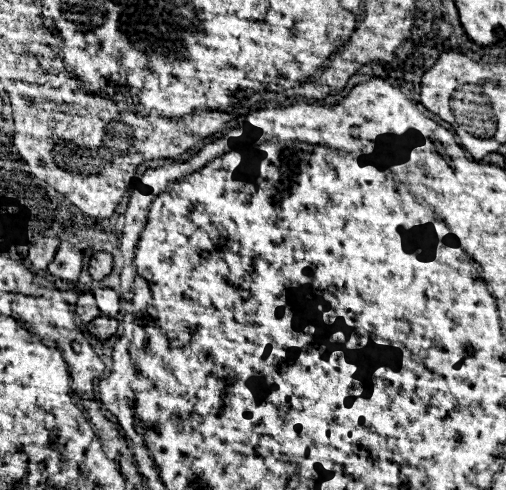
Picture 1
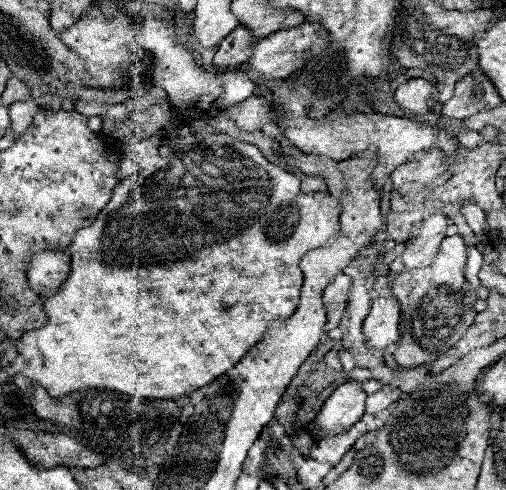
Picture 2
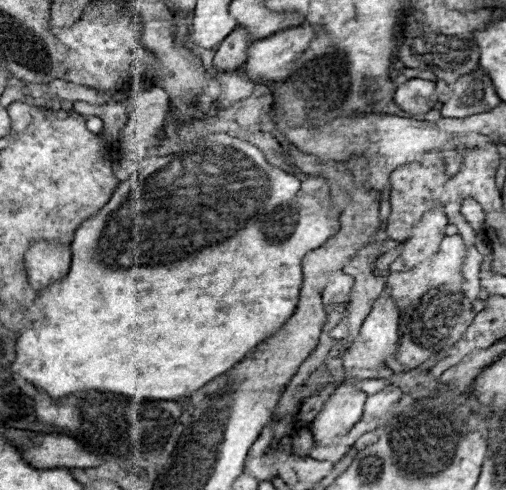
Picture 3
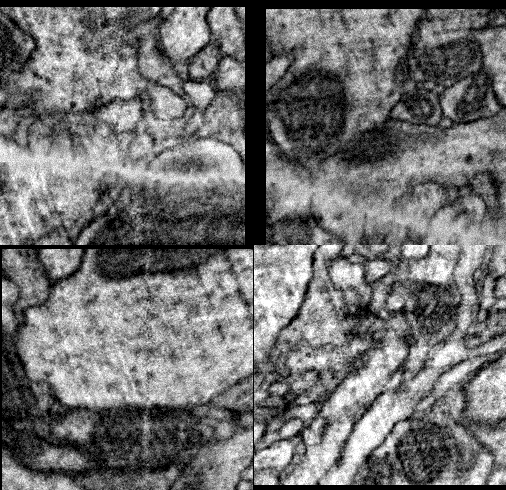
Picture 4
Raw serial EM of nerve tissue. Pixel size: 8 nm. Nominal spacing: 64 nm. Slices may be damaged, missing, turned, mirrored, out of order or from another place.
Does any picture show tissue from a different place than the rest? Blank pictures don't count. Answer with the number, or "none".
1

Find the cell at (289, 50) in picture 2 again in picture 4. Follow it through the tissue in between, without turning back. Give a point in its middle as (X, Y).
(234, 78)

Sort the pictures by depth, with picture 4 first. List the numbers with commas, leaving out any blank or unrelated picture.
4, 3, 2

